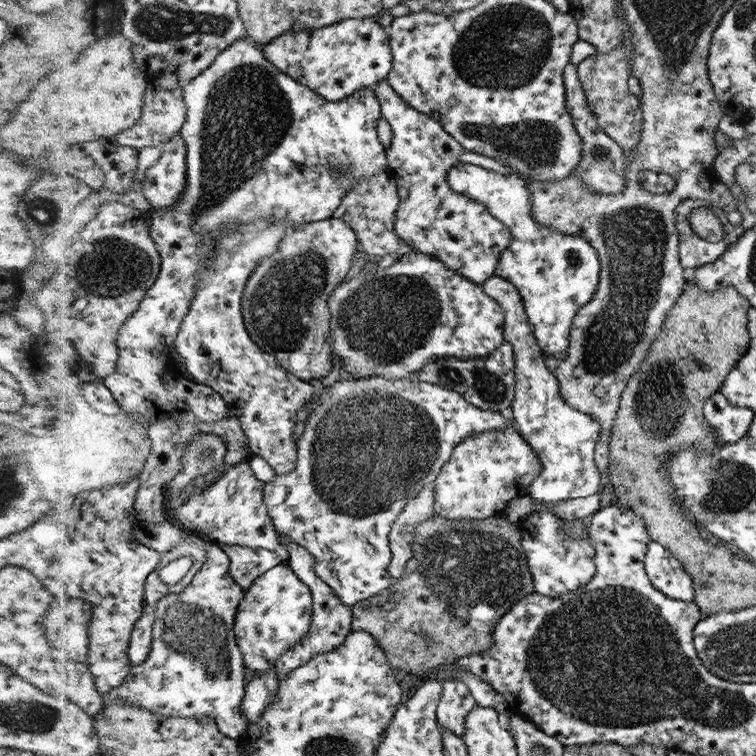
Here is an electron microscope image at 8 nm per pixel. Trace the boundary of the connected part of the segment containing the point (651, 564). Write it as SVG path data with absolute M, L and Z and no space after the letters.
M654 540L648 543L644 568L652 587L664 592L668 598L686 602L693 602L696 599L692 577L665 545Z

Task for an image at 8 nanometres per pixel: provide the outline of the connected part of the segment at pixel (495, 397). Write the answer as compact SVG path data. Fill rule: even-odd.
M505 341L497 351L492 351L480 359L438 358L433 363L427 364L422 371L414 373L410 379L458 391L470 404L492 412L499 412L511 406L516 398L516 353L513 351L513 345Z

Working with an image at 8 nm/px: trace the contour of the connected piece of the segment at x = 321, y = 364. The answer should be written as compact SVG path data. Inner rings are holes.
M332 216L329 219L305 223L297 230L290 232L281 242L281 251L276 255L261 260L261 266L254 271L245 292L245 318L250 335L261 348L278 357L281 364L298 376L309 382L328 376L332 371L333 330L330 310L330 296L348 274L352 264L352 256L356 252L357 233L345 221Z

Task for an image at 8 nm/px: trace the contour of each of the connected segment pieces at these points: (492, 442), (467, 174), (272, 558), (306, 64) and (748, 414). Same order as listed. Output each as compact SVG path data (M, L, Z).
M516 428L484 431L458 444L452 458L432 483L435 512L446 519L488 519L503 516L507 504L528 495L530 484L541 474L537 450Z
M458 162L448 170L447 179L454 192L485 204L509 227L512 239L509 247L502 251L496 274L512 281L519 289L534 326L534 337L538 338L542 350L565 359L574 319L581 308L594 300L600 284L601 261L597 249L585 237L566 235L540 224L533 216L533 193L528 179L516 172L504 176L479 165Z
M225 544L222 546L231 556L233 577L247 592L252 589L256 580L275 566L282 558L267 548Z
M374 17L346 18L324 28L290 31L265 47L265 55L282 72L302 81L330 103L348 99L361 88L374 89L393 66L390 36Z
M718 391L705 403L704 415L709 425L714 428L714 438L725 446L744 438L755 412L732 404Z

